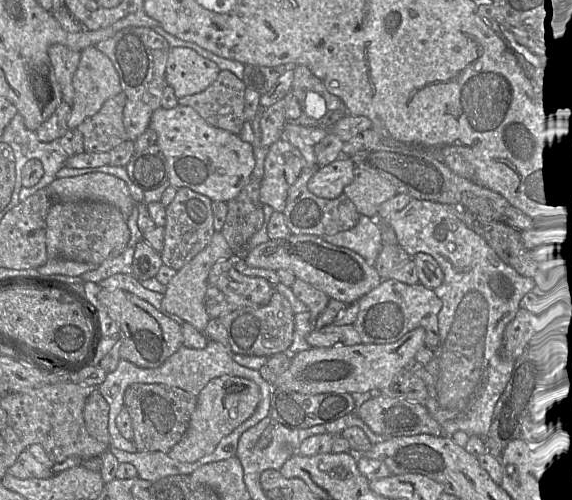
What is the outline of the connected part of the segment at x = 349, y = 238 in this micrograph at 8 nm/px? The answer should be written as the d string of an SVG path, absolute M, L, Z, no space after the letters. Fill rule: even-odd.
M360 215L358 223L353 228L320 237L332 245L354 251L373 267L383 246L380 223L375 218L363 215Z

